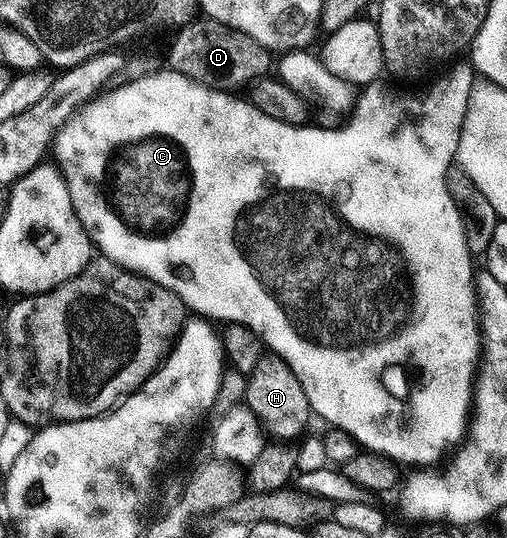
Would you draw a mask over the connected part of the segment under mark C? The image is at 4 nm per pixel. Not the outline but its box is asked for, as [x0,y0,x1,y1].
[53,62,477,466]

